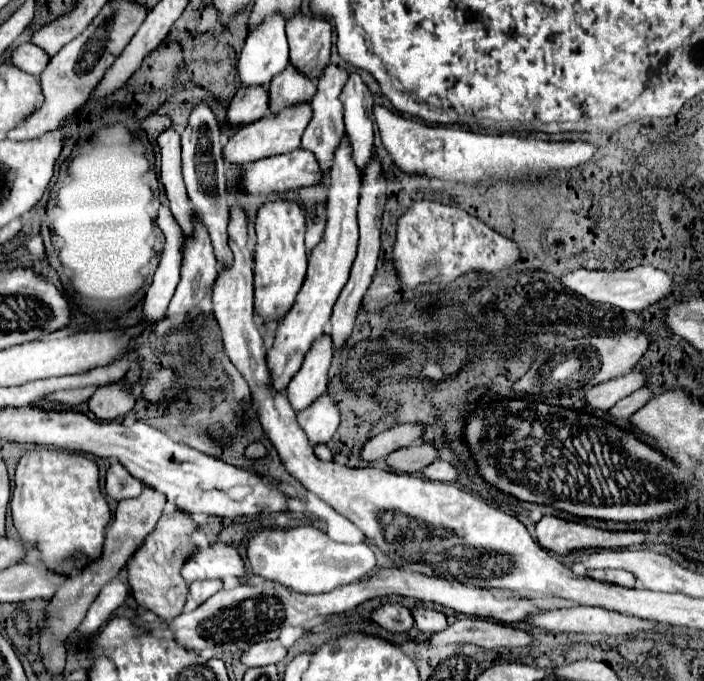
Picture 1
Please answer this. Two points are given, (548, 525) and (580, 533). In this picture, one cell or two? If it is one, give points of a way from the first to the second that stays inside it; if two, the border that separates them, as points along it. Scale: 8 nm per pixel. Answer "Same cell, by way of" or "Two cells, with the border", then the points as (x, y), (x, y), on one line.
Same cell, by way of (564, 529)

